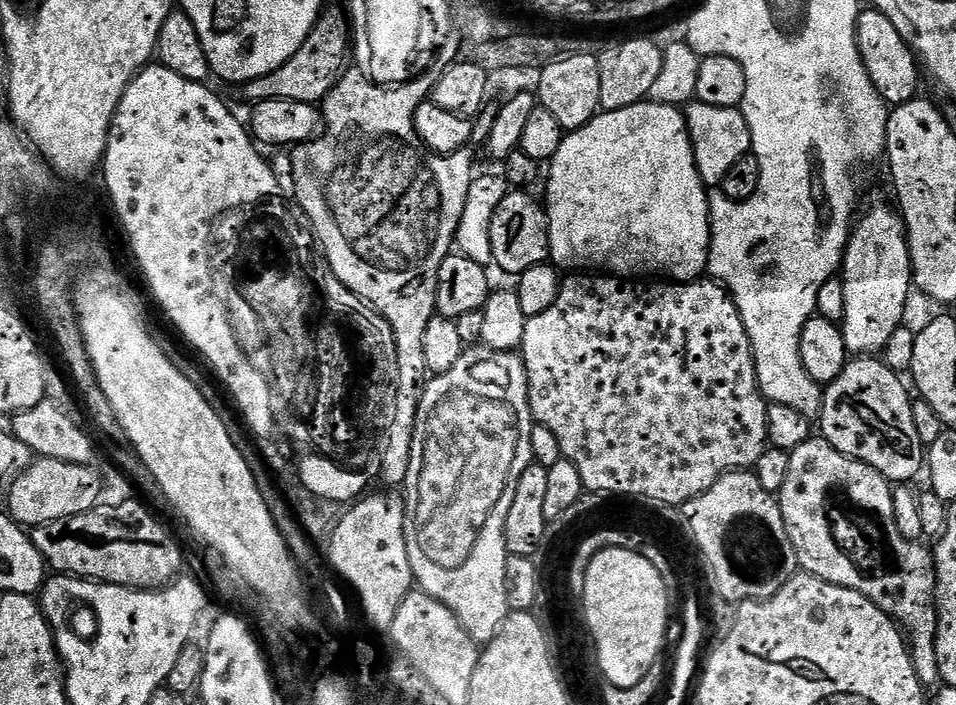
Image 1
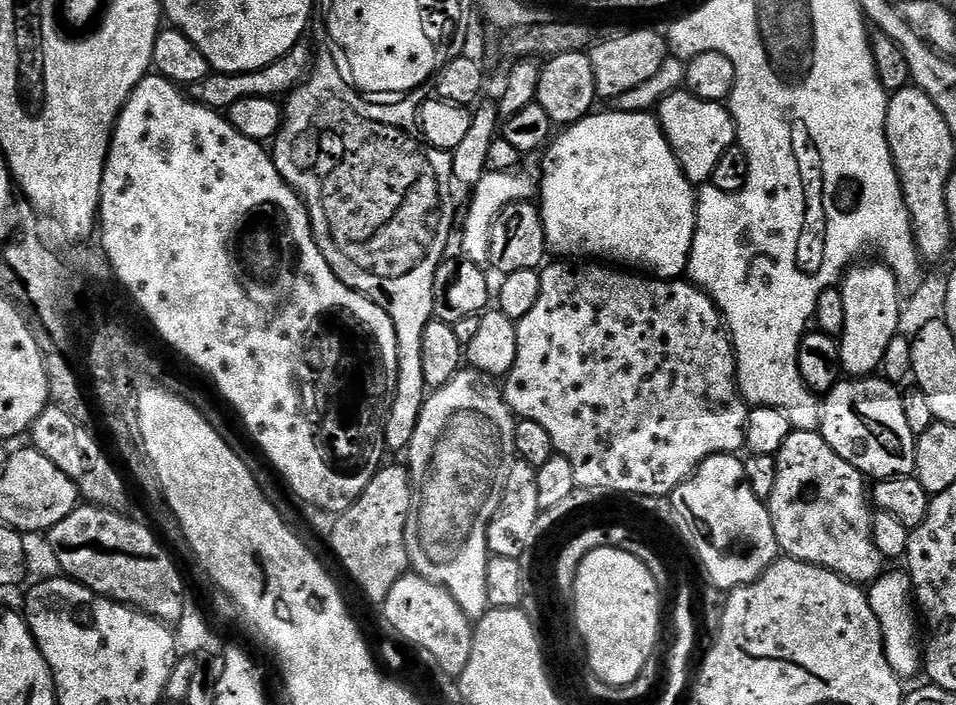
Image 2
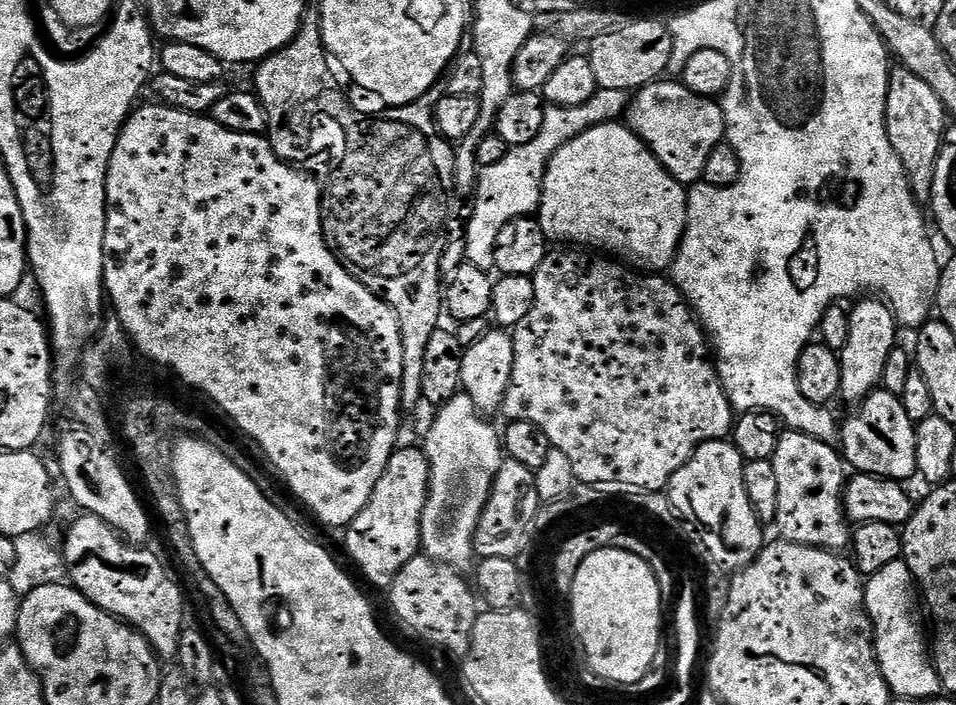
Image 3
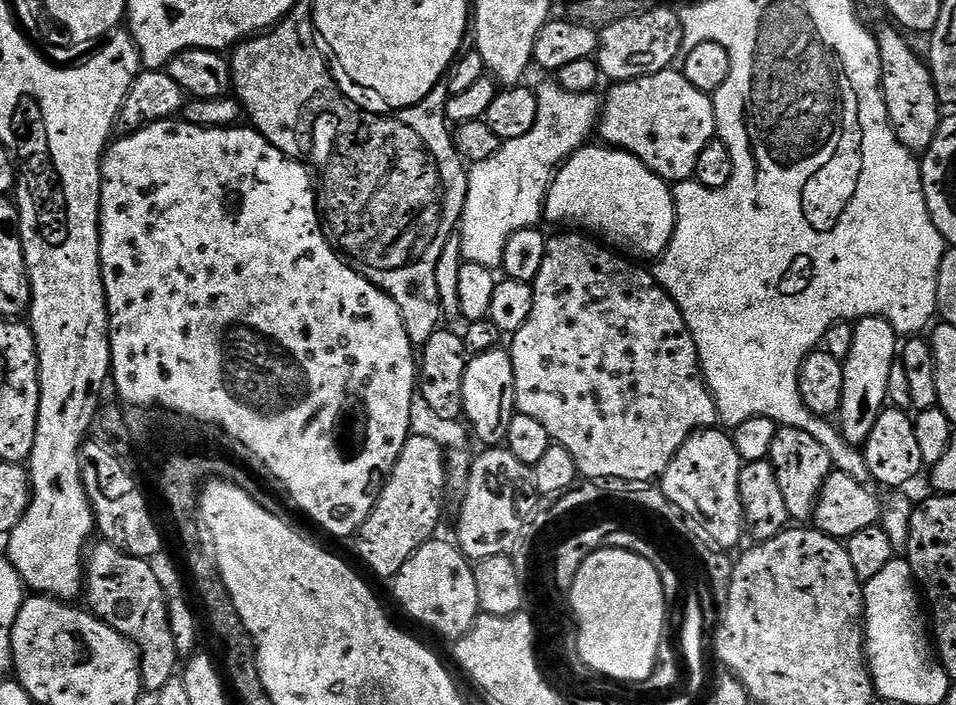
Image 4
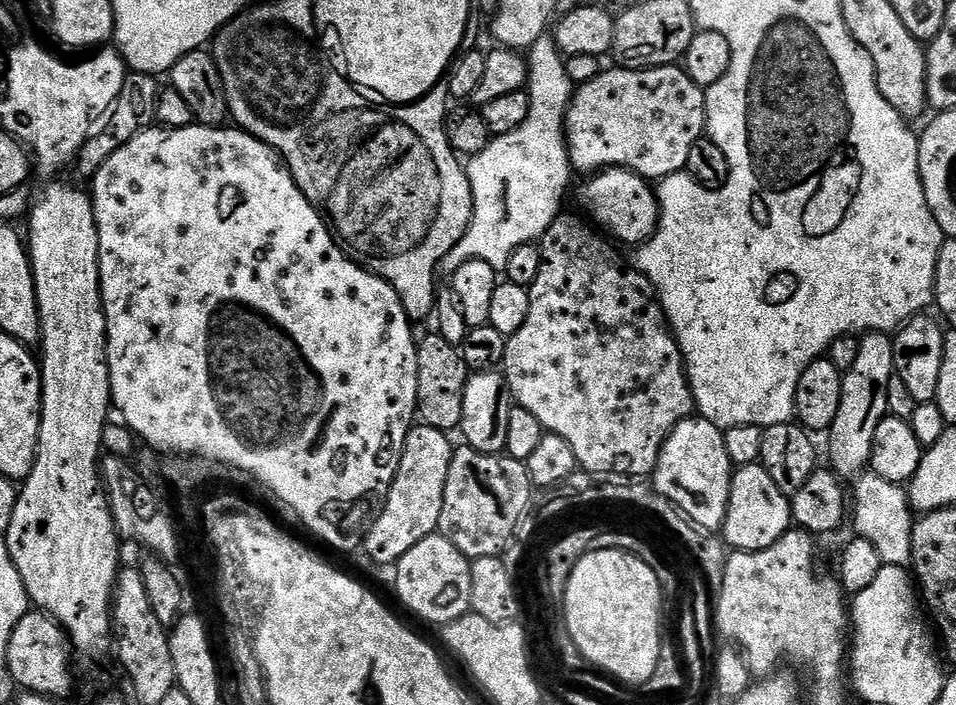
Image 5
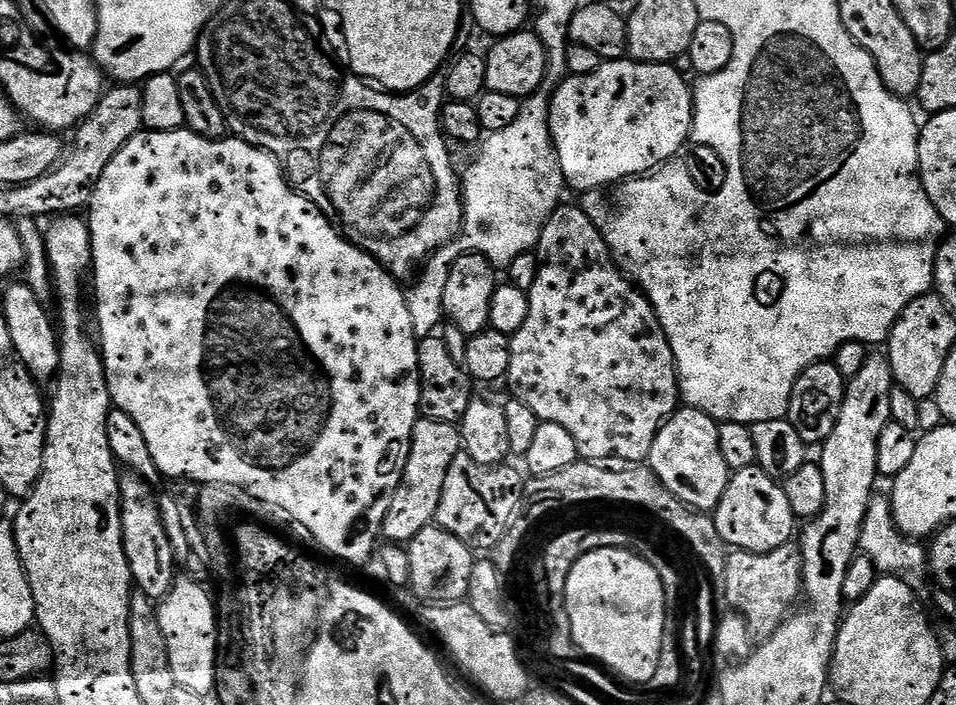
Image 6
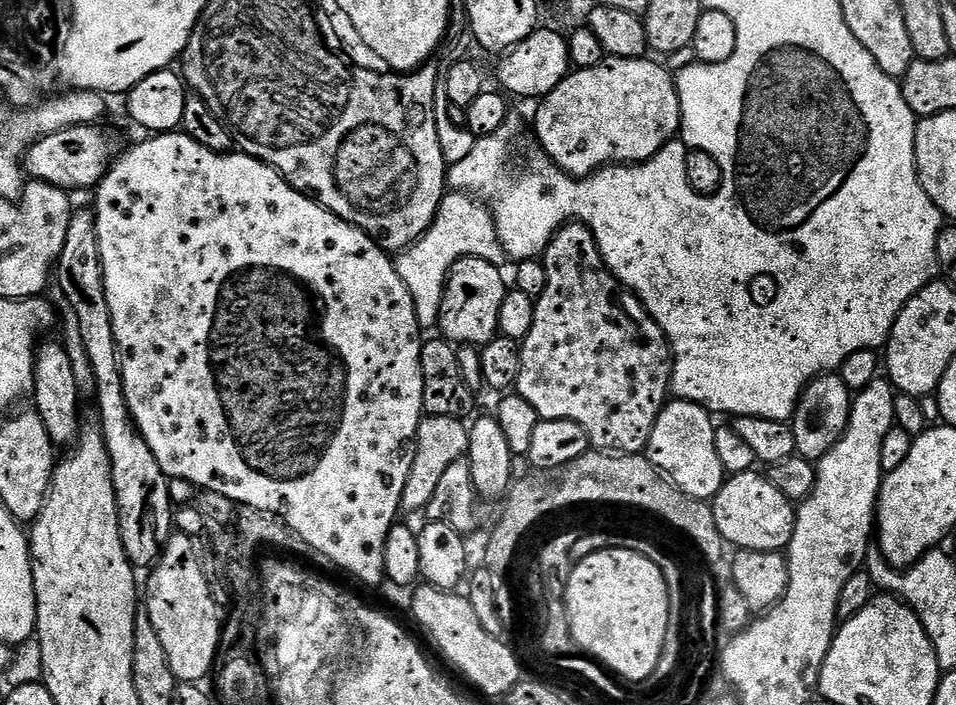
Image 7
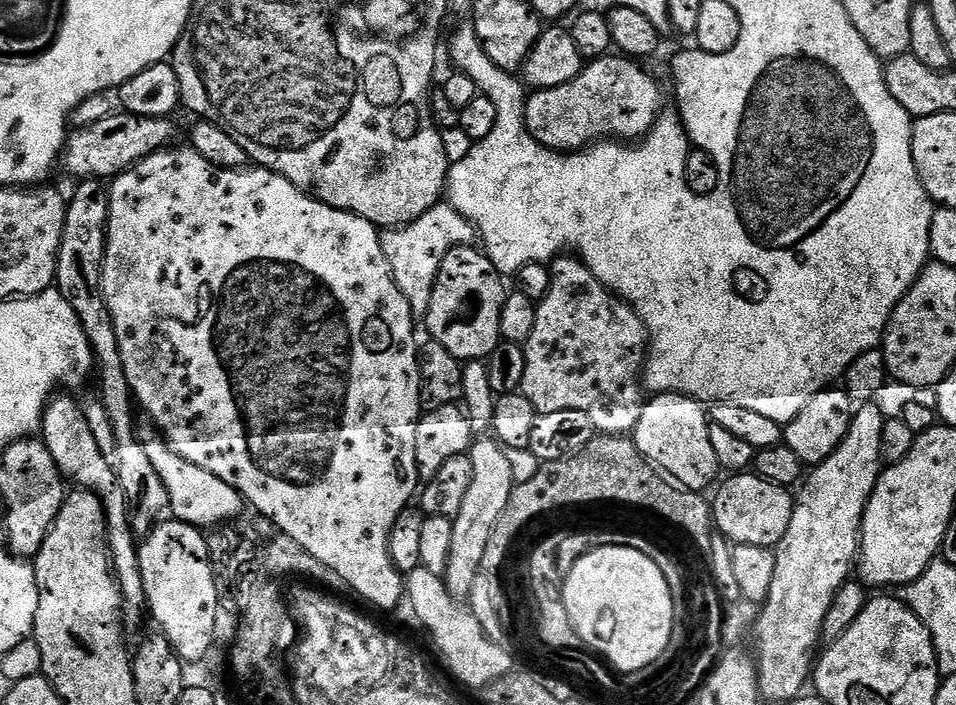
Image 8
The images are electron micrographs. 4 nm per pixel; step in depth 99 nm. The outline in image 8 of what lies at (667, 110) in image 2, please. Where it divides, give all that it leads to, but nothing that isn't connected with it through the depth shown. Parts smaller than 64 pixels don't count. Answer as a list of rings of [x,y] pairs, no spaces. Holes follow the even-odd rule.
[[[620,54],[585,63],[578,78],[562,86],[533,91],[524,101],[526,130],[536,143],[554,152],[579,152],[611,138],[636,142],[647,136],[660,117],[660,92],[641,65]]]

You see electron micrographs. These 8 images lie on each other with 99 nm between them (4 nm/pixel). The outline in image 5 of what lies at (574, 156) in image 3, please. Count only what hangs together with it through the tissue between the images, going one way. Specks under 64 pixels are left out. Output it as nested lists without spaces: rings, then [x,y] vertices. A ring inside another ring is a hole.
[[[606,168],[585,180],[588,181],[580,188],[580,204],[588,211],[589,221],[599,225],[613,241],[621,240],[624,244],[639,246],[652,239],[660,221],[660,203],[649,181],[628,168]]]

